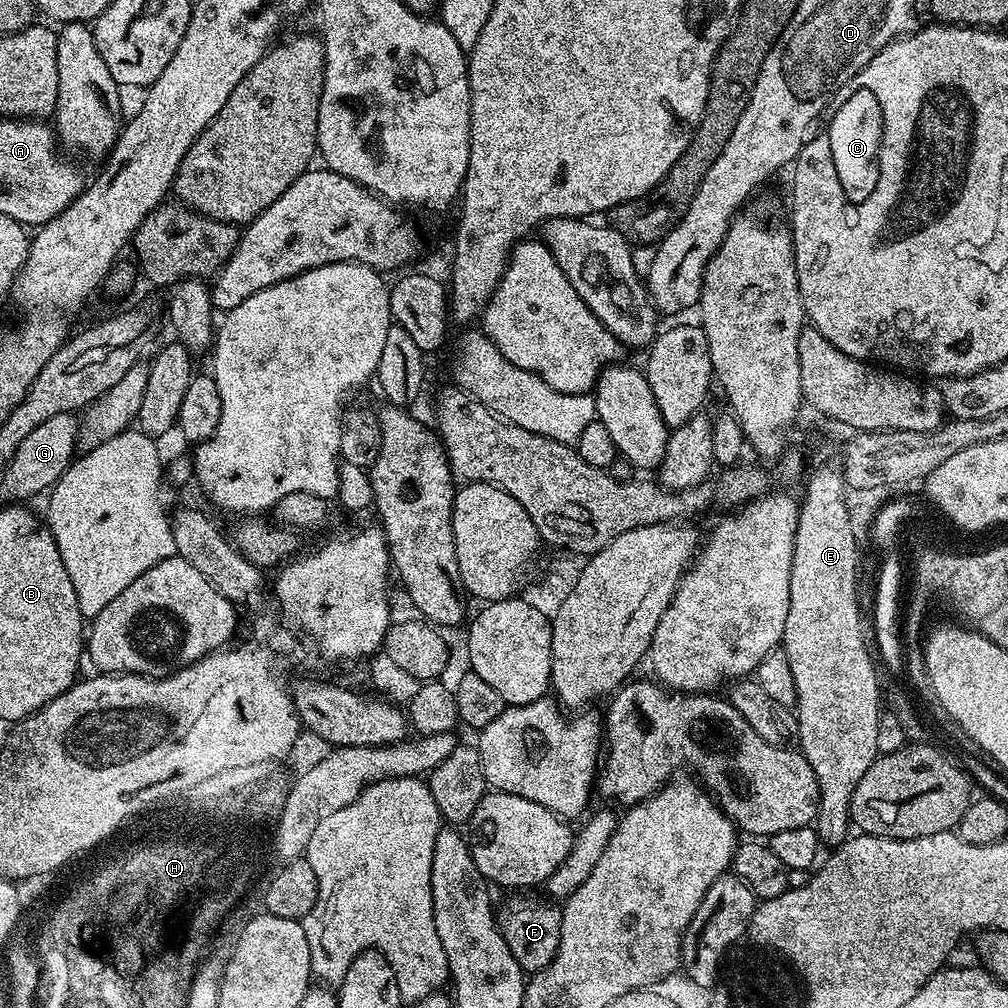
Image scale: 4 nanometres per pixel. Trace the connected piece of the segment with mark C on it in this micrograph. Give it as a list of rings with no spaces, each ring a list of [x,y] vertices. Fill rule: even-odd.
[[[870,92],[847,93],[843,97],[845,100],[836,108],[833,116],[828,116],[826,123],[832,127],[832,150],[836,158],[838,172],[834,172],[842,196],[850,196],[852,200],[862,200],[870,194],[876,182],[876,160],[878,160],[878,146],[880,146],[880,112],[876,106],[876,100]]]

